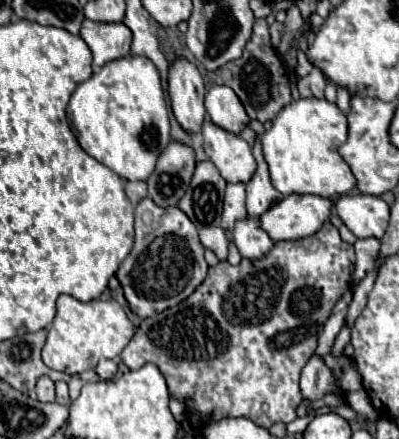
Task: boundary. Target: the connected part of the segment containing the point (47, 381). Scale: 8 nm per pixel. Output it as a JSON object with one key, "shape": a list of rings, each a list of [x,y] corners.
{"shape":[[[40,377],[36,383],[36,395],[38,395],[38,401],[52,403],[54,401],[54,381],[50,377]]]}

